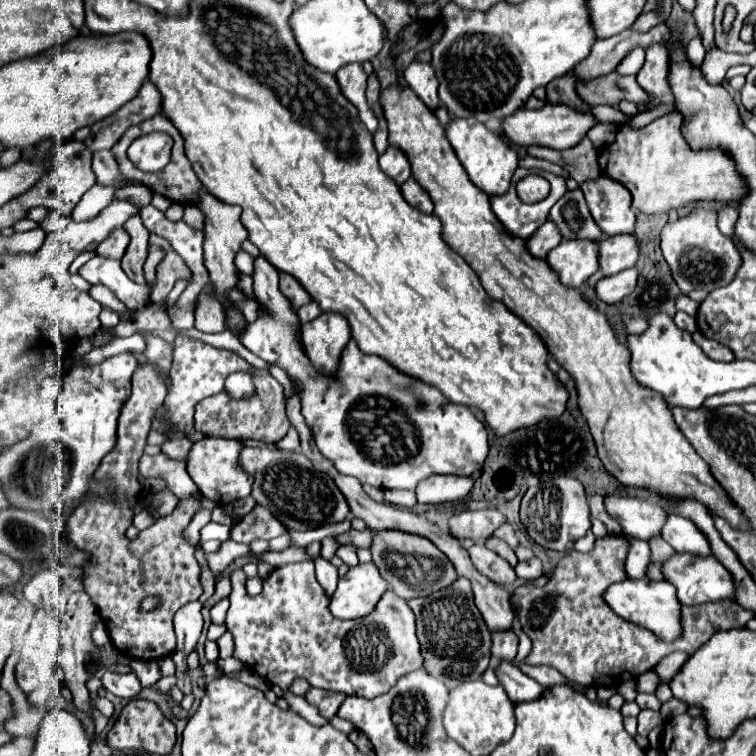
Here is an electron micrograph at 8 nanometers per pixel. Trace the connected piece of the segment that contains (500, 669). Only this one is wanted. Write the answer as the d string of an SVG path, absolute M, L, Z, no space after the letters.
M508 661L498 663L494 671L496 671L496 677L498 677L500 685L504 687L504 691L510 695L510 699L514 703L538 699L540 693L544 691L544 687L540 683L536 683L530 677L526 677L516 665L512 665Z

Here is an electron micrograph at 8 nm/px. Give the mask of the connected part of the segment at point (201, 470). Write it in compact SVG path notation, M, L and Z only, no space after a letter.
M202 437L200 441L196 441L196 447L192 447L192 459L188 459L188 473L192 481L198 485L200 493L218 505L230 503L234 499L244 499L250 495L252 477L246 475L240 465L236 465L236 453L240 453L240 449L240 441L218 437Z

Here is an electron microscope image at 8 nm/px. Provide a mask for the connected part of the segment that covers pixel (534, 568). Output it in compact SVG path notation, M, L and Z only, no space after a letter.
M538 557L530 559L530 561L520 561L516 567L514 567L516 575L520 579L536 579L536 577L542 577L542 561Z

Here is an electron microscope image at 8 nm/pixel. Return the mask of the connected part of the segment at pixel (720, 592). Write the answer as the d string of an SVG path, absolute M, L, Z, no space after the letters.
M678 553L664 565L664 575L666 575L666 581L674 583L674 587L678 589L678 599L686 607L716 603L722 599L736 597L736 583L732 579L732 573L722 563L718 563L716 557L704 559L704 557L692 557L688 553Z

